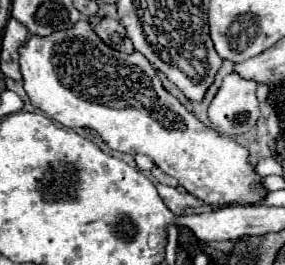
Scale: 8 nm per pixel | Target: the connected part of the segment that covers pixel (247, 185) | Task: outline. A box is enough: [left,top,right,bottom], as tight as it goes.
[19,20,267,206]

